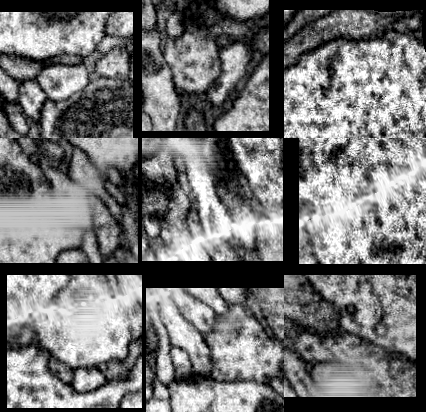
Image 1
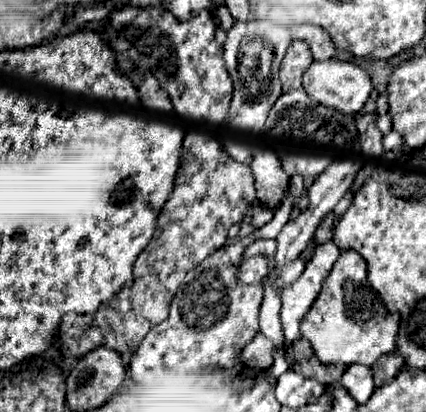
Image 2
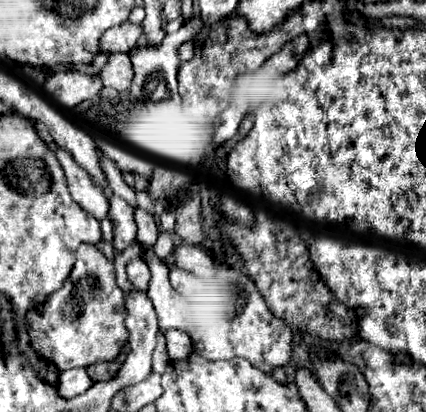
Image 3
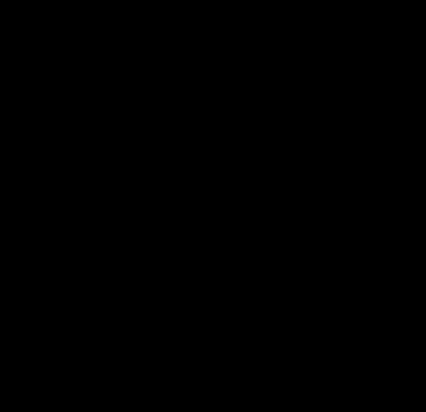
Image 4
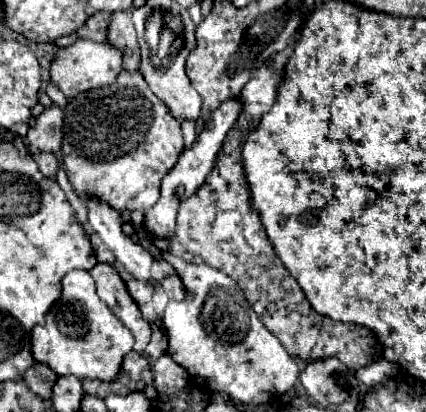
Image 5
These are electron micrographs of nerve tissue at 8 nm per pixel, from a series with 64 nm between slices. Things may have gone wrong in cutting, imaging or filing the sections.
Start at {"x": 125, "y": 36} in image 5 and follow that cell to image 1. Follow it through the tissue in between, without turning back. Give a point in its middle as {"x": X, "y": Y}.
{"x": 113, "y": 66}

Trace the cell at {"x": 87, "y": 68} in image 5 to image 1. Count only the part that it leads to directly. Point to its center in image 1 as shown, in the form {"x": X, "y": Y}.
{"x": 60, "y": 82}

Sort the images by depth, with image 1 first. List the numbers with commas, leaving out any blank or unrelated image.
1, 3, 2, 5

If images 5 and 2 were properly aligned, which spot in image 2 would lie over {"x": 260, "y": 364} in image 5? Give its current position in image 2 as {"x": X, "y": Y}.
{"x": 166, "y": 359}

